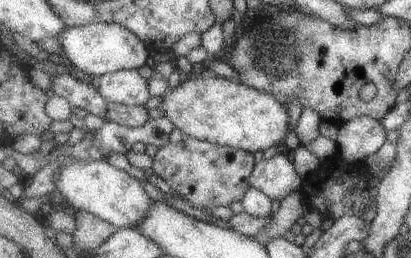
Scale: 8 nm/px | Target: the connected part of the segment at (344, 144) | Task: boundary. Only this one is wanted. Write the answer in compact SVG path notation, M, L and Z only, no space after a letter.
M357 116L339 125L337 149L347 162L365 160L379 152L387 142L387 129L383 122L369 116Z

